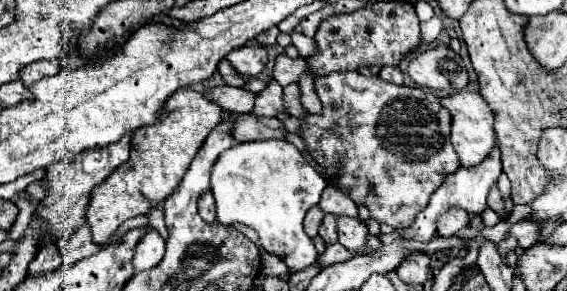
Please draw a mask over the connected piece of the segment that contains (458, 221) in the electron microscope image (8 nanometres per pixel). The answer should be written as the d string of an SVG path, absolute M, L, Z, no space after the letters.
M452 207L450 211L442 213L438 217L438 235L440 237L452 237L456 231L468 227L468 213L466 211L458 211L456 207Z

